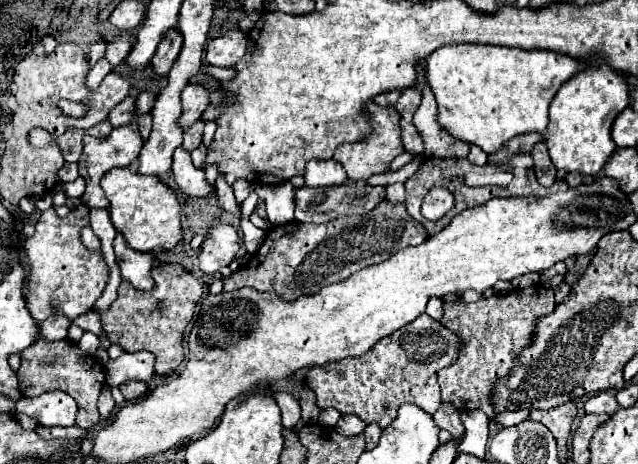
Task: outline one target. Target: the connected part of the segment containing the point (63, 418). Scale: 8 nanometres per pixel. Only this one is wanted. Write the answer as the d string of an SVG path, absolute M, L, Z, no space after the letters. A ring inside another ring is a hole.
M50 390L36 398L18 400L16 414L26 414L42 426L72 426L76 420L76 402L62 390Z

